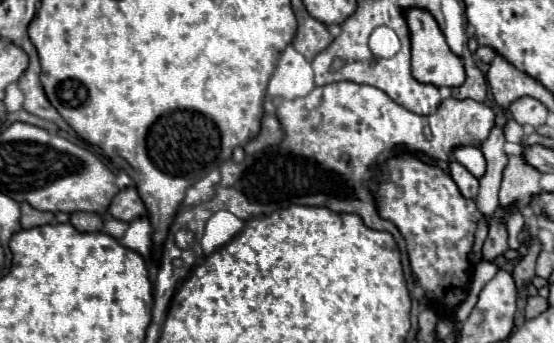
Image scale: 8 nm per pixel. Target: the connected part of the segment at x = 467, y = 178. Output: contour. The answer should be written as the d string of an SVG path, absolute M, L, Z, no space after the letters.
M457 161L449 163L449 167L451 167L451 177L457 183L461 195L467 197L467 199L475 199L477 193L479 193L479 181Z

